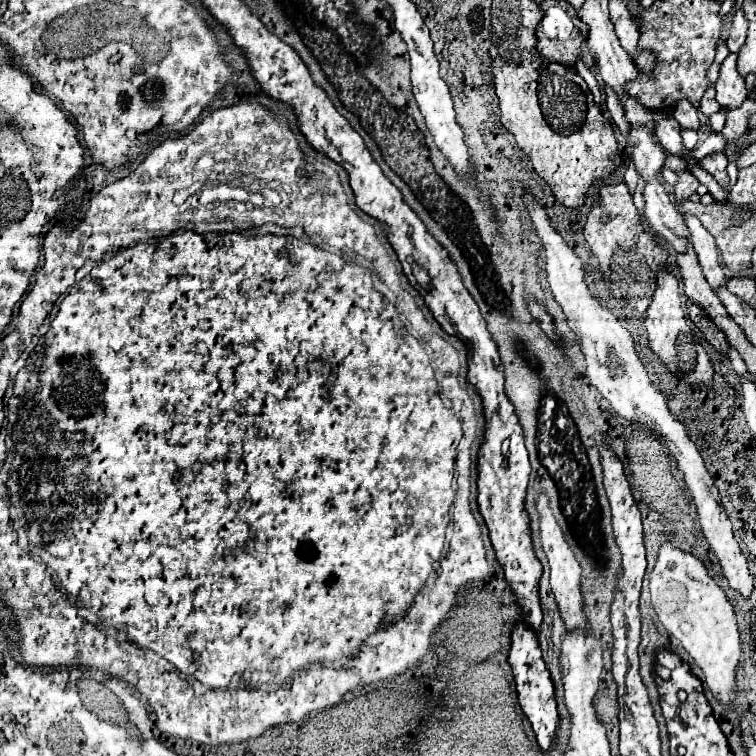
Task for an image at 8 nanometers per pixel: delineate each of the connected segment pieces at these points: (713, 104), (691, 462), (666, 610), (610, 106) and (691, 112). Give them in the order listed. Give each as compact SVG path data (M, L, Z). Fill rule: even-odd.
M709 88L709 90L705 92L699 110L701 110L705 116L711 116L713 112L719 112L719 110L721 110L721 106L719 106L717 100L715 100L715 92L713 92L713 88Z
M527 186L523 188L521 198L525 200L525 208L531 214L537 236L545 248L545 260L547 260L545 272L547 272L547 282L551 286L553 298L563 308L571 330L577 332L577 336L585 336L587 378L593 378L593 384L599 386L605 400L611 400L611 406L619 416L623 416L627 420L639 420L641 424L653 428L655 432L659 432L663 436L663 442L669 448L671 456L677 460L687 486L691 486L691 494L693 494L693 500L697 502L697 510L699 510L699 522L703 524L703 532L709 538L709 544L713 544L713 548L715 548L713 552L717 554L717 558L721 562L723 576L727 578L727 582L733 590L737 590L743 598L749 598L749 594L753 592L753 578L749 574L747 560L741 558L743 556L741 552L731 552L731 546L737 548L737 542L735 542L733 530L731 530L731 522L727 518L727 512L723 510L723 504L721 504L719 492L713 484L713 478L707 472L703 458L699 456L695 444L689 440L685 426L671 416L665 396L651 384L647 370L635 352L633 338L631 338L629 330L623 328L621 322L605 306L601 306L595 300L595 296L591 294L589 286L585 284L585 272L583 272L581 258L557 234L557 230L549 222L545 208L535 200L533 192ZM721 518L723 518L723 522L721 522ZM725 536L727 536L727 540L725 540Z
M663 542L649 580L649 592L661 624L683 644L689 656L693 656L695 664L703 670L711 692L723 704L731 704L735 696L735 670L741 656L741 642L733 608L725 592L709 576L705 564L671 542Z
M604 84L603 90L606 95L605 105L610 112L611 118L621 134L626 136L630 130L630 125L624 116L624 110L617 98L617 95L614 90L606 84Z
M681 100L673 112L673 118L681 124L682 129L699 129L699 114L697 110L691 106L689 100Z

